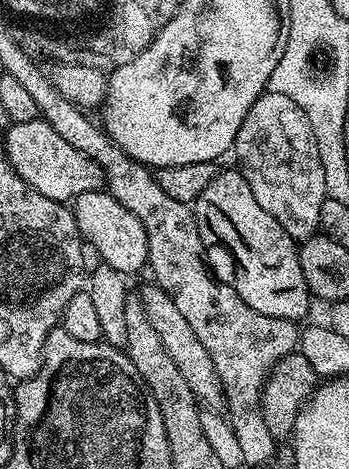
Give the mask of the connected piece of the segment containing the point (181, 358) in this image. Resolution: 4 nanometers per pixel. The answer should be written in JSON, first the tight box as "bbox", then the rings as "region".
{"bbox":[141,285,224,409],"region":[[[150,285],[141,291],[141,298],[145,305],[145,311],[149,321],[153,321],[153,329],[157,329],[157,337],[161,337],[161,345],[169,349],[169,357],[173,357],[173,362],[177,364],[177,369],[181,369],[181,377],[185,377],[189,389],[193,389],[196,399],[207,409],[219,409],[224,406],[223,386],[213,369],[213,357],[201,345],[197,338],[197,333],[193,333],[193,325],[185,321],[185,317],[173,305],[173,297],[168,291],[162,291],[158,285]]]}

